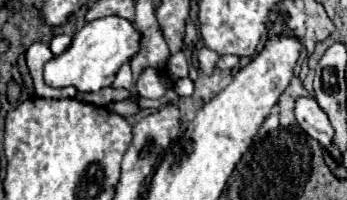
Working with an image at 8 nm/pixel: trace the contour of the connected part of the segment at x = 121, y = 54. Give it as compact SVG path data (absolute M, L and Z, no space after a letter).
M104 17L92 23L86 23L80 31L74 33L70 47L62 53L52 57L44 65L44 81L50 87L76 87L78 91L100 91L108 87L120 69L120 65L132 55L136 55L140 47L140 35L132 23L120 17Z

